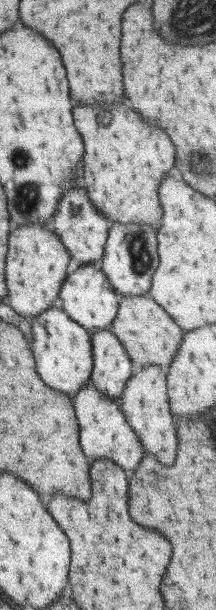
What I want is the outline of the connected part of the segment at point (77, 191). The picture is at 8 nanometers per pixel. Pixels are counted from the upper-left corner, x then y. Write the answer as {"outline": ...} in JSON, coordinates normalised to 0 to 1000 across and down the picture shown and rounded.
{"outline":[[[338,298],[333,308],[282,318],[250,354],[218,366],[218,375],[269,389],[333,426],[352,426],[361,433],[431,433],[454,431],[472,423],[481,398],[514,366],[505,359],[431,341],[380,300]]]}

